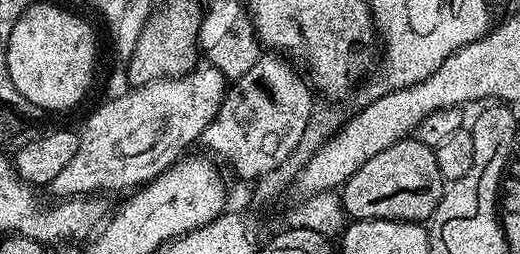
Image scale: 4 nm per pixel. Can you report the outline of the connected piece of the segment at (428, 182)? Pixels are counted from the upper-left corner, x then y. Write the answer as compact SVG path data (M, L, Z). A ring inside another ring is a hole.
M410 136L397 141L363 164L340 187L341 206L352 221L391 219L397 222L425 222L432 217L447 183L439 172L436 151Z

